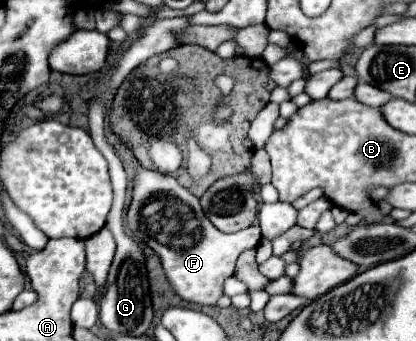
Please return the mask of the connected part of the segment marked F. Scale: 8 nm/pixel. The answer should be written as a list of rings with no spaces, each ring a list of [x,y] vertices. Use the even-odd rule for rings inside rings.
[[[142,165],[136,167],[134,175],[134,195],[126,213],[126,227],[130,235],[146,243],[162,263],[168,283],[174,293],[196,305],[214,305],[222,295],[222,283],[234,275],[234,263],[238,255],[246,249],[252,249],[260,241],[260,227],[252,225],[244,231],[226,235],[218,231],[186,187],[176,179],[158,171],[150,171]]]

